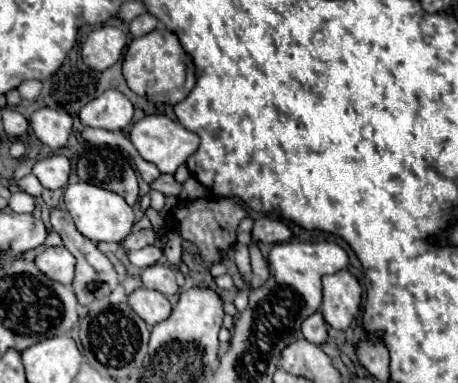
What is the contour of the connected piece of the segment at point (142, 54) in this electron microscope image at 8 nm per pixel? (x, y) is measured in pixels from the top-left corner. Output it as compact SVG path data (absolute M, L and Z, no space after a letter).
M156 29L144 37L129 43L123 57L122 73L126 83L134 93L148 97L150 101L164 101L176 105L186 95L186 79L188 79L188 55L182 49L178 37L168 29Z

